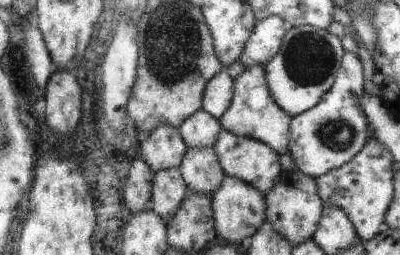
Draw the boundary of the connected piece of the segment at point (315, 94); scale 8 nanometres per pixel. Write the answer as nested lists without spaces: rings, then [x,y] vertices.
[[[311,24],[288,27],[280,51],[264,67],[273,101],[291,117],[315,107],[336,82],[341,60],[345,53],[341,40],[325,28]]]

